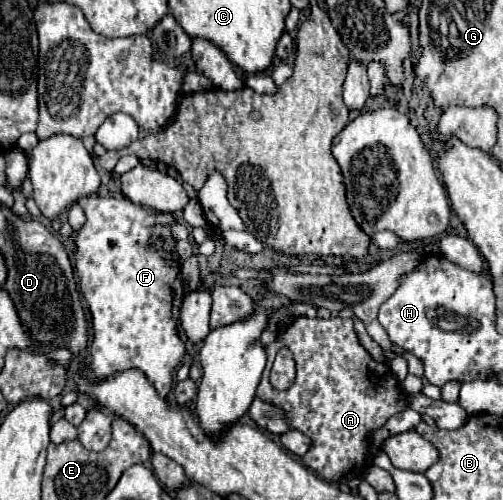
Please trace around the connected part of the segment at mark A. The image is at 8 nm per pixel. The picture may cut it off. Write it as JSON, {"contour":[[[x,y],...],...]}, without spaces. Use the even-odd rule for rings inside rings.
{"contour":[[[298,316],[280,332],[266,354],[268,364],[256,396],[284,410],[288,424],[312,440],[310,450],[302,456],[304,466],[328,482],[338,482],[346,474],[364,474],[372,462],[372,432],[382,428],[390,416],[406,410],[410,402],[398,378],[394,384],[390,366],[376,362],[362,348],[352,318],[320,320]],[[282,346],[289,348],[296,360],[296,382],[284,392],[274,390],[268,382],[274,356]]]}

